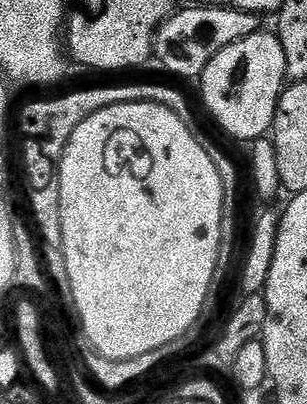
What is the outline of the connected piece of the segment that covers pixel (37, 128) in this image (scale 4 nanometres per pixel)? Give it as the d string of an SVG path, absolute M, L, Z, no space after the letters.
M104 84L101 88L80 88L77 92L68 92L65 96L60 96L57 100L36 100L33 104L28 104L20 112L20 128L23 135L31 140L33 136L44 136L48 144L60 144L64 136L72 136L90 114L98 114L98 110L106 110L110 106L119 104L157 104L166 106L187 128L195 129L196 112L192 109L192 104L176 88L171 88L168 84Z

